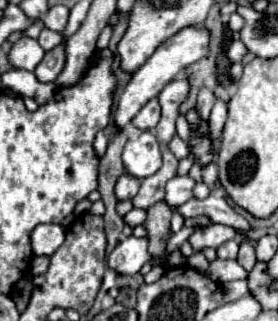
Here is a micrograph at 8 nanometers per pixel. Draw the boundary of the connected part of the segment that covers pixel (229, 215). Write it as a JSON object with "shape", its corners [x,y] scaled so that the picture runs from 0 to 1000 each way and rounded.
{"shape":[[[752,607],[745,620],[716,626],[716,620],[687,620],[665,639],[644,645],[644,664],[658,676],[709,676],[709,670],[737,670],[752,676],[766,695],[802,695],[824,701],[838,713],[867,713],[867,720],[903,720],[910,707],[896,701],[896,688],[881,676],[867,676],[860,664],[845,664],[824,632],[802,614],[773,614]]]}

